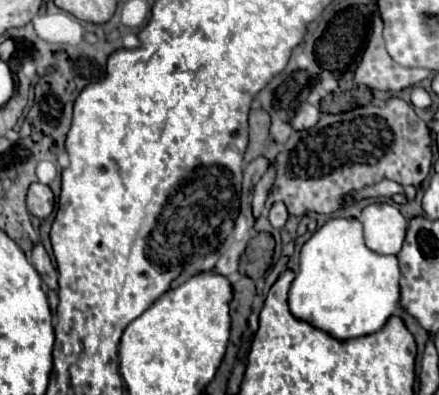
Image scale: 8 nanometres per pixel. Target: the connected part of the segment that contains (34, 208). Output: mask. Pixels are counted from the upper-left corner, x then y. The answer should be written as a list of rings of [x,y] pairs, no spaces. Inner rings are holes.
[[[41,182],[31,184],[29,192],[27,192],[27,208],[33,216],[37,216],[41,220],[47,218],[55,208],[55,196],[53,196],[51,188]]]

